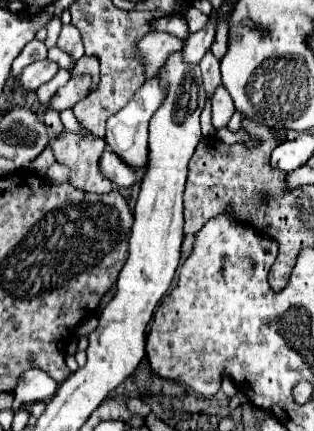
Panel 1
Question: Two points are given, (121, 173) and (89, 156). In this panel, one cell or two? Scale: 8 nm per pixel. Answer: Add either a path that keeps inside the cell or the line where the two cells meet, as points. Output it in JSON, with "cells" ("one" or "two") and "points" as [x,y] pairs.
{"cells":"two","points":[[108,147],[104,151],[104,154],[101,156],[100,171],[105,178],[109,179],[109,182],[112,182],[114,184],[114,187]]}

